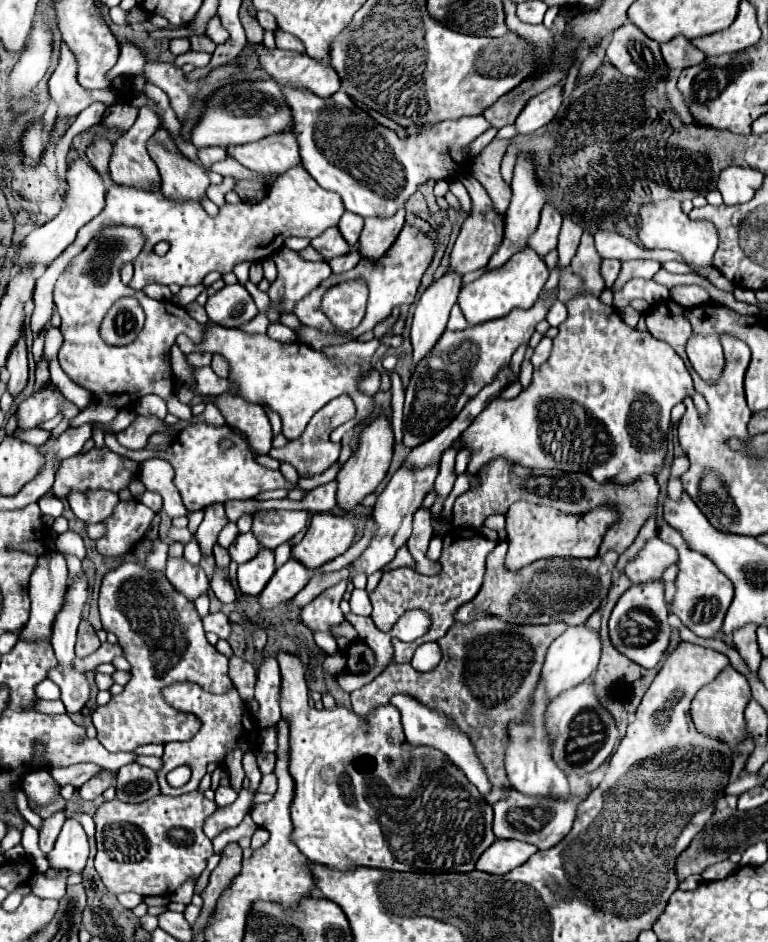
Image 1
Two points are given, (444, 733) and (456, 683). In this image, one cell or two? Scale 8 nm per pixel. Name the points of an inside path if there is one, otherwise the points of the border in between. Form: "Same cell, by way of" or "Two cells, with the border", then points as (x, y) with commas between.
Two cells, with the border (430, 709), (431, 711), (438, 711), (440, 714), (446, 715), (446, 718), (452, 719), (454, 726), (457, 726), (457, 729), (464, 736)

